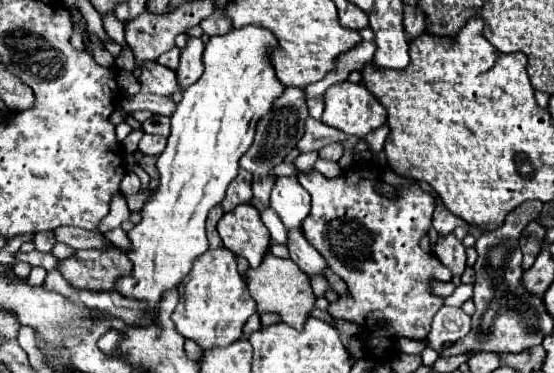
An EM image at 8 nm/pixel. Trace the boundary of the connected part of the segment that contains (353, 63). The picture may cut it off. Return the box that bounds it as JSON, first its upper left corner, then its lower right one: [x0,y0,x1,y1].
[305,26,375,98]

